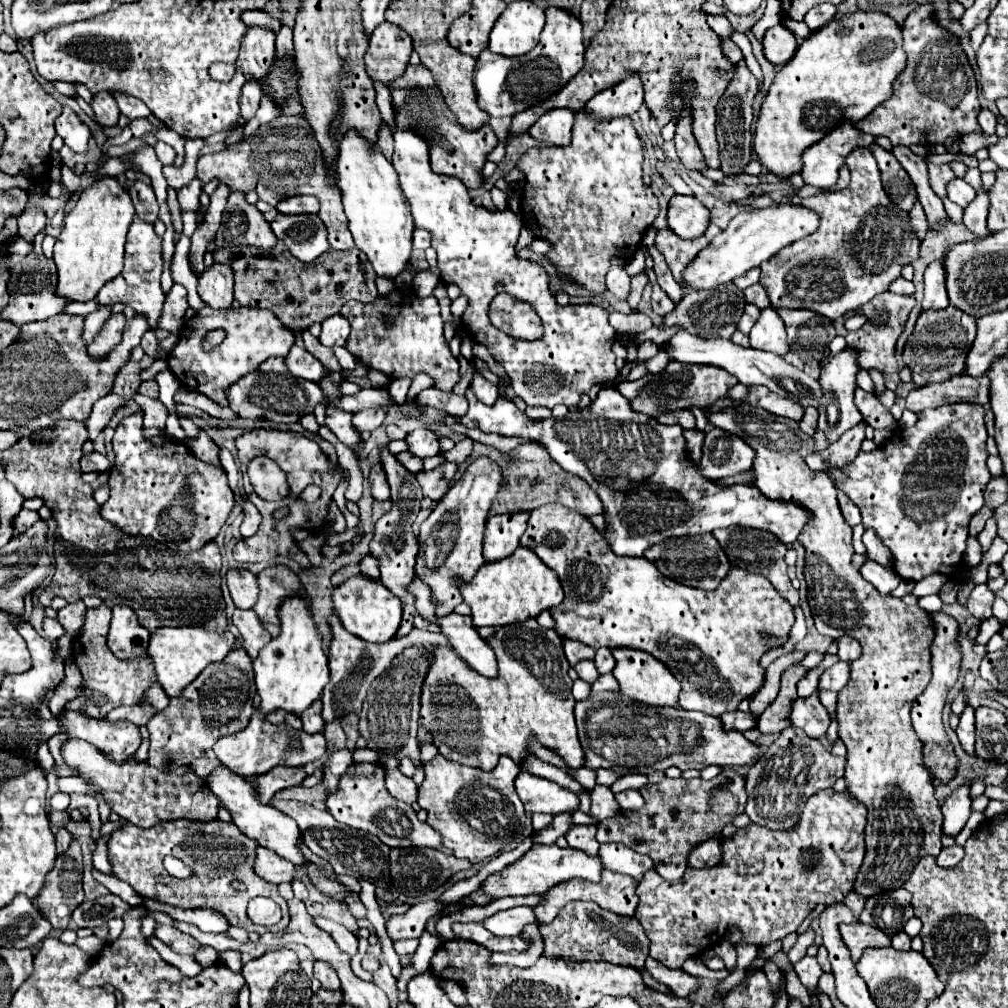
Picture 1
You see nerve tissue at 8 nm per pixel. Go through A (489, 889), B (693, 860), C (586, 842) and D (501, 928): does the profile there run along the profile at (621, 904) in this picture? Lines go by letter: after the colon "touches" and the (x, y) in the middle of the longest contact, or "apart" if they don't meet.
A: touches (576, 878)
B: apart
C: apart
D: touches (533, 913)

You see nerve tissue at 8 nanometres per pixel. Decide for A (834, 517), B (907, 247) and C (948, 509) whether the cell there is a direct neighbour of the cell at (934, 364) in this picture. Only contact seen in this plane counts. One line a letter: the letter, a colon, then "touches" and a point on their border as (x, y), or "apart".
A: apart
B: apart
C: apart

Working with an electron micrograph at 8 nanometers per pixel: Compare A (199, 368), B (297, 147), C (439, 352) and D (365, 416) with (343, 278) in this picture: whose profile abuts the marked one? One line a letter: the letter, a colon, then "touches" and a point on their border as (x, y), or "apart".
A: touches (274, 314)
B: touches (344, 249)
C: touches (358, 301)
D: apart

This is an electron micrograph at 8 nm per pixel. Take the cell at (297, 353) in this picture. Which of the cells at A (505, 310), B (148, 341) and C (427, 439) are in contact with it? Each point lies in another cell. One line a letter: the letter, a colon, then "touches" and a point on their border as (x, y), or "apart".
A: apart
B: apart
C: apart

